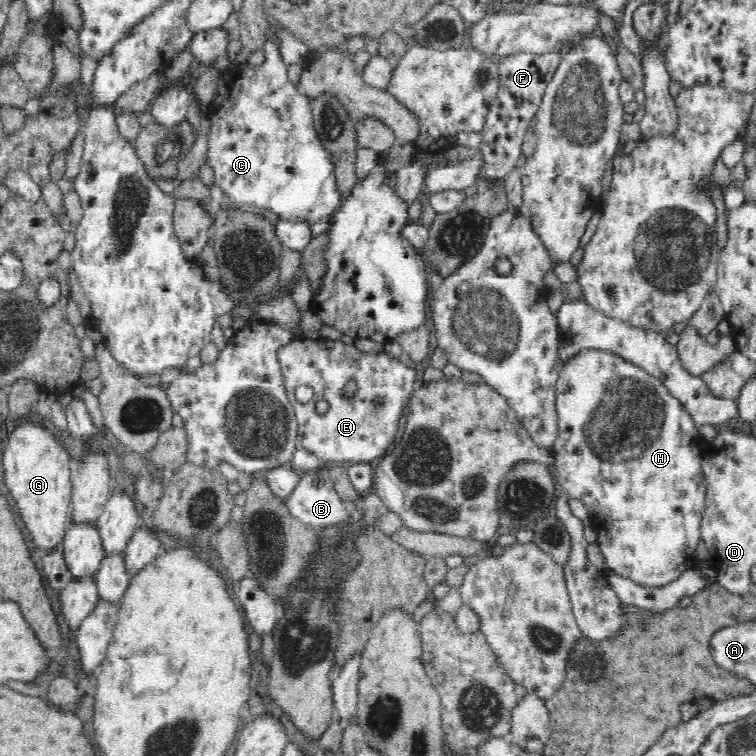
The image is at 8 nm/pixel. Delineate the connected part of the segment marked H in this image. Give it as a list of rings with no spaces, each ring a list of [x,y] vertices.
[[[584,351],[571,358],[559,372],[557,380],[556,408],[558,415],[558,436],[554,441],[552,453],[555,460],[552,472],[555,482],[560,484],[568,498],[578,500],[584,504],[588,519],[593,523],[590,529],[591,540],[596,542],[606,559],[610,572],[628,578],[642,587],[663,587],[674,582],[697,563],[696,546],[701,538],[702,513],[705,508],[707,480],[703,474],[702,448],[705,441],[702,439],[692,417],[684,411],[680,401],[672,397],[666,387],[654,379],[646,371],[630,364],[622,358],[600,351]]]

